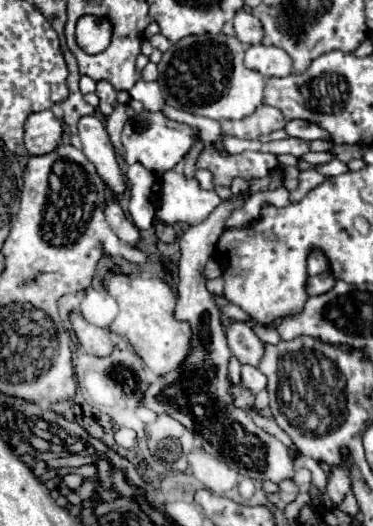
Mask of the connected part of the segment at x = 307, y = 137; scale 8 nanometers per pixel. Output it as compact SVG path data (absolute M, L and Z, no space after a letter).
M288 121L286 127L284 127L286 135L288 137L298 137L298 139L304 139L304 141L314 141L314 139L330 139L330 135L320 129L318 125L312 125L308 121Z

